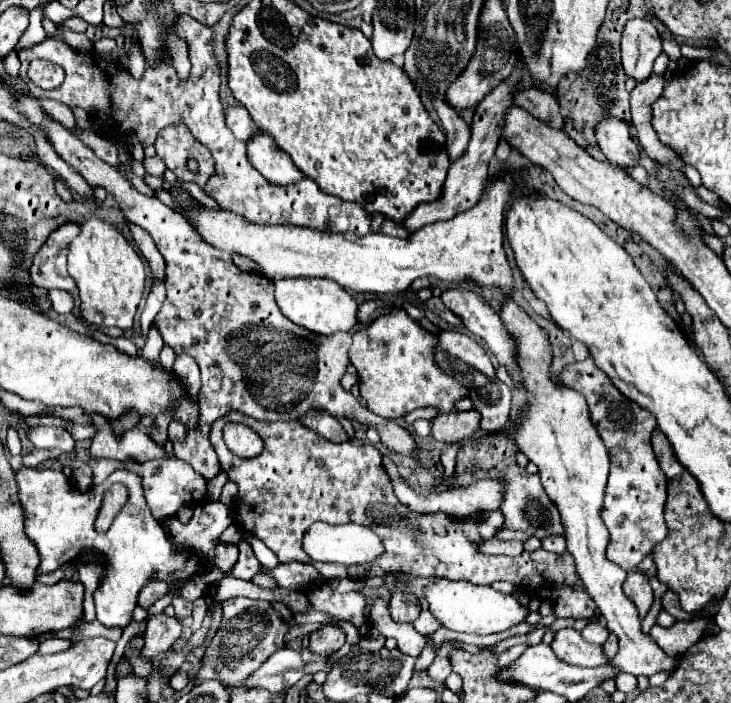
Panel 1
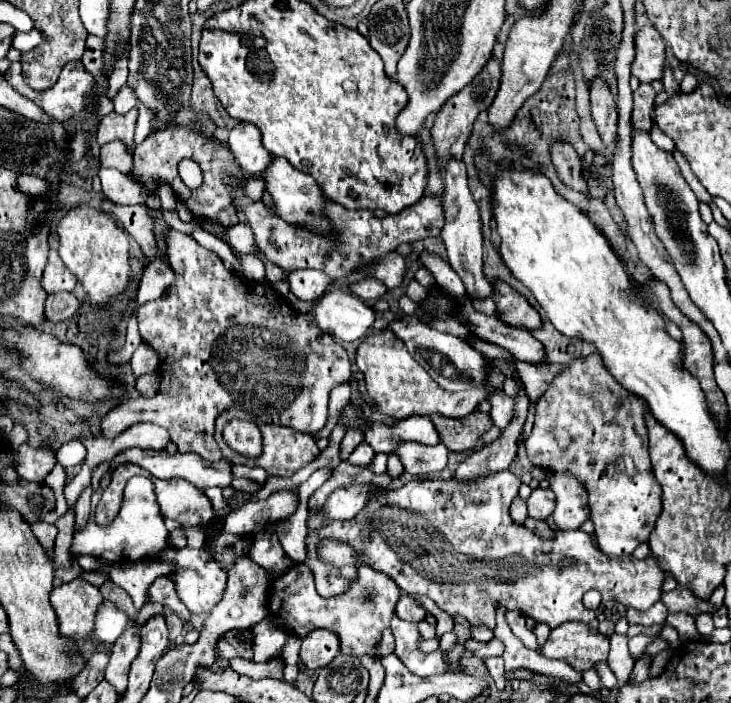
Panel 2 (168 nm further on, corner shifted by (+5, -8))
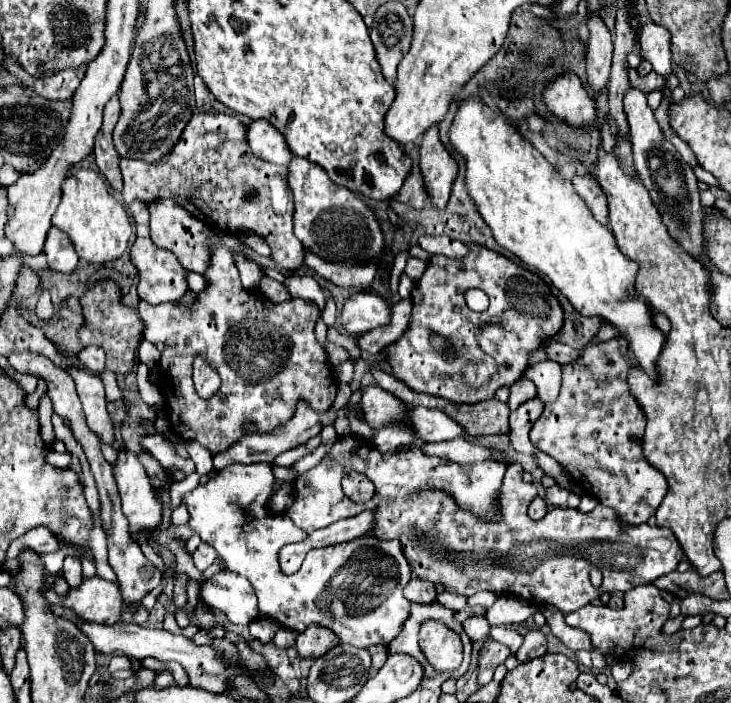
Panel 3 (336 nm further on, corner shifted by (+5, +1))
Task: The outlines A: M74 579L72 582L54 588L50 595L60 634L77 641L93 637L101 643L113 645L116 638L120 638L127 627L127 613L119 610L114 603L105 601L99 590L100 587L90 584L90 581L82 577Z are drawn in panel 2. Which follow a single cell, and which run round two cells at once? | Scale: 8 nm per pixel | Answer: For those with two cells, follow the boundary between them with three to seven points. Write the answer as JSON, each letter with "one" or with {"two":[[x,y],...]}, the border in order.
{"A":{"two":[[104,600],[95,614],[93,636]]}}

